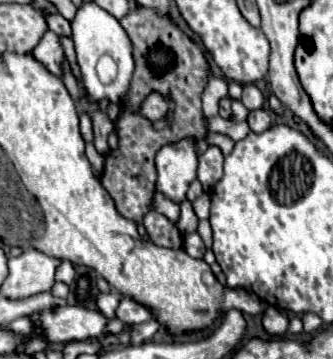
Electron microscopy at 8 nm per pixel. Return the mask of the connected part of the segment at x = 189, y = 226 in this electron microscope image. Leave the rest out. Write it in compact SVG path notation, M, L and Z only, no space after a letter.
M181 202L181 216L177 220L177 230L185 236L189 232L197 232L197 216L193 214L193 208L191 208L191 202Z

